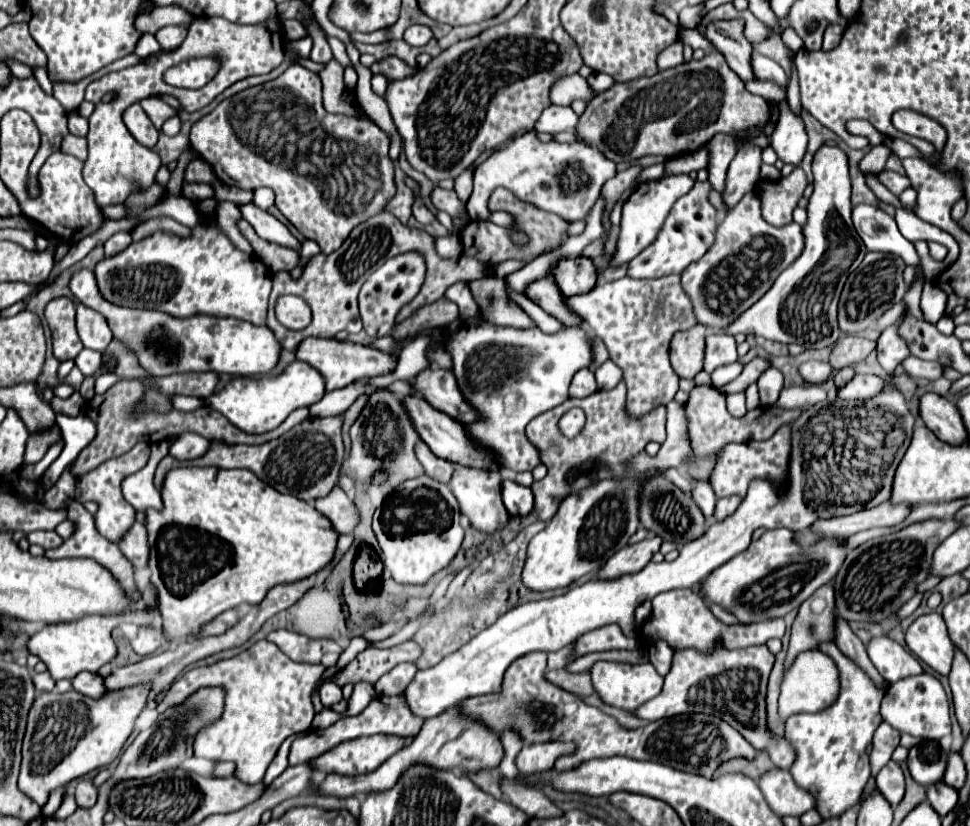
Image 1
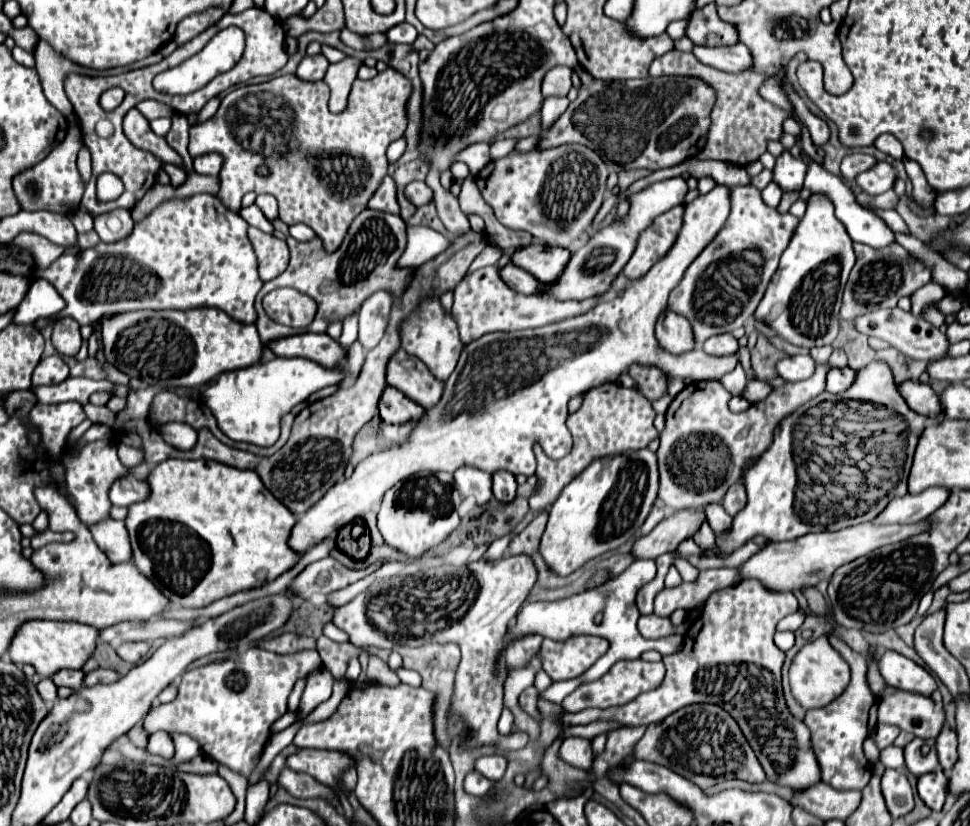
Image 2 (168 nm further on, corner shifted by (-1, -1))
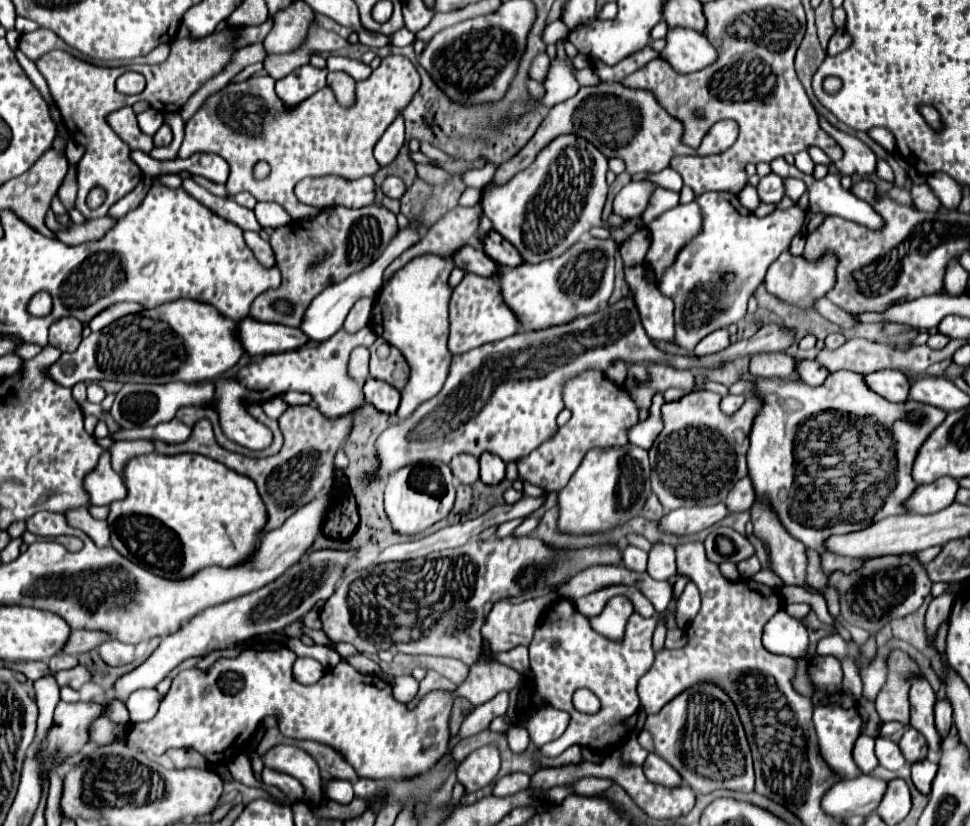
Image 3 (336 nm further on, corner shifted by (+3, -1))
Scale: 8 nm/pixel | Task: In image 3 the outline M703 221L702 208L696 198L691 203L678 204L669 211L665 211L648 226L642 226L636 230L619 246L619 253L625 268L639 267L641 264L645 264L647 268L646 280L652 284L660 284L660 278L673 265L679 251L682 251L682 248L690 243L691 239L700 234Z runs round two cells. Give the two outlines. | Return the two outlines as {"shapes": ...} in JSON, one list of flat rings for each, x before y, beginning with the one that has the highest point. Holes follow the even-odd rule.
{"shapes":[[[696,198,691,203,678,204,676,207,665,211,662,215,648,224,650,232,652,234,652,246,645,258,646,274,645,278,652,284,660,284,660,278,664,275,664,272,673,265,676,256,682,248,690,243,691,239,694,239,696,235,702,231,704,217,702,216,702,208,697,203]],[[647,226,640,227,630,235,619,246,619,253,625,268,639,267,641,264,645,264,645,258,652,243,652,234]]]}

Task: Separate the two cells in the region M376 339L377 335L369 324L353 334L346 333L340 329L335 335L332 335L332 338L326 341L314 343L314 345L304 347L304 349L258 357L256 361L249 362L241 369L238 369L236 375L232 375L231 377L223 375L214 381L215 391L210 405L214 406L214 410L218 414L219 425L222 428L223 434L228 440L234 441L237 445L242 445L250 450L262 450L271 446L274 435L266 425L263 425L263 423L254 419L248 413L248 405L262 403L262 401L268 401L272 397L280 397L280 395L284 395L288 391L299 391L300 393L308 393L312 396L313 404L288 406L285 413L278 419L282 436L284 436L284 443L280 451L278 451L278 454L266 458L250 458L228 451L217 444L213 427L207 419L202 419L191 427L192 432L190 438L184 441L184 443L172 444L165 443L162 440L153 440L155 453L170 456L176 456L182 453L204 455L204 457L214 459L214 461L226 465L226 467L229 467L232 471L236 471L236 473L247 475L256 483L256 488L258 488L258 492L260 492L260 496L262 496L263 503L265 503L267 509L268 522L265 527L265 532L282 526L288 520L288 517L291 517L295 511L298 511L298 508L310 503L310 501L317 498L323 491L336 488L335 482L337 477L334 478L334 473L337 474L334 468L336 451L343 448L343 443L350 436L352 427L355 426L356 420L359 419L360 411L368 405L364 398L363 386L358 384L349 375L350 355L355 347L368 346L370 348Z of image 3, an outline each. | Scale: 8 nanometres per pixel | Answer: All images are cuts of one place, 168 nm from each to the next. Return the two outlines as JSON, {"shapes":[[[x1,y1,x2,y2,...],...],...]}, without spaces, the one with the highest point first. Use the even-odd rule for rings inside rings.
{"shapes":[[[369,324,353,334,340,329,332,338,321,343,314,343,304,349,258,357,256,361,238,369,236,375,217,378,214,381,215,391,210,405,214,406,218,414,223,434,228,440,250,450,262,450,271,446,273,433,248,413,248,405,280,397,288,391,311,395,313,404,328,418,362,411,368,404,364,398,363,386,349,375,349,359,355,347,370,348,376,339,377,335]],[[314,404,288,406,285,413,278,419,284,443,278,454,266,458,250,458,228,451,218,445,210,421,202,419,194,424,190,438,184,443,165,443,162,440,153,440,155,453,159,455,176,456,182,453,204,455,222,465,226,465,242,475,247,475,256,483,256,488,265,503,268,522,265,532,283,525,298,508,307,505,325,490,336,488,334,473,334,458,336,451,343,448,346,438,350,436,352,427,359,419,360,411,351,412,336,418,322,415,318,406]]]}

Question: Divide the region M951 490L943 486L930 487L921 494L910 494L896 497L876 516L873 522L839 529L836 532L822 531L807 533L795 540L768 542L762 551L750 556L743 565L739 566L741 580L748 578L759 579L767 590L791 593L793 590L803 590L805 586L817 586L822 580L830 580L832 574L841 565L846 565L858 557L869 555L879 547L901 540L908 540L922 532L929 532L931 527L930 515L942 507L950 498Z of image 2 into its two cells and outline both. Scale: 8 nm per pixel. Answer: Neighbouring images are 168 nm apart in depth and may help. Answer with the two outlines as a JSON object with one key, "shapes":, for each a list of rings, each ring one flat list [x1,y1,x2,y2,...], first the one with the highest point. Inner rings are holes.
{"shapes":[[[930,487,921,494,896,497,876,516,876,524,912,524,927,519,950,498,951,490]],[[931,520,917,521,912,524,876,524,864,522,859,525,839,529,836,532,822,531,807,533,795,540,768,542,762,551,750,556,743,565,739,566,741,580,748,578,759,579,767,590,791,593,793,590,803,590,805,586,817,586,822,580,830,580,832,574,841,565,846,565,858,557,869,555,879,547,901,540,908,540,922,532,929,532]]]}

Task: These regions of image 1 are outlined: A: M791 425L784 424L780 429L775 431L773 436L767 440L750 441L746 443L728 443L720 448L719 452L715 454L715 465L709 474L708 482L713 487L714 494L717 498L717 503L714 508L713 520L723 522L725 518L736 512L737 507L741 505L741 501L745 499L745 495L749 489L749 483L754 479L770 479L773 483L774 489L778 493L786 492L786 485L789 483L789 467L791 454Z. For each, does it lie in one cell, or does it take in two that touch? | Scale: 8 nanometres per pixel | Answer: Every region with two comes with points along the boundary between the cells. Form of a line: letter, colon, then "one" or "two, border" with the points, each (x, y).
A: two, border (717, 499), (730, 495), (738, 495), (743, 499)

